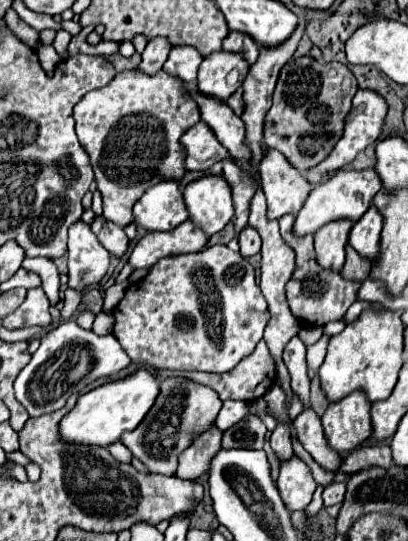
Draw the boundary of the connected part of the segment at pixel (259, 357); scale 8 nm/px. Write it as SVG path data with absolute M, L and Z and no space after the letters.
M262 340L256 350L246 356L236 368L232 368L230 372L226 374L208 374L208 372L166 372L166 370L158 370L160 376L186 376L190 380L198 380L210 388L214 388L218 392L218 396L222 400L226 398L234 398L234 400L256 400L260 396L264 396L268 392L268 388L276 382L276 364L274 364L274 358L270 356L270 350L266 348L266 342Z

